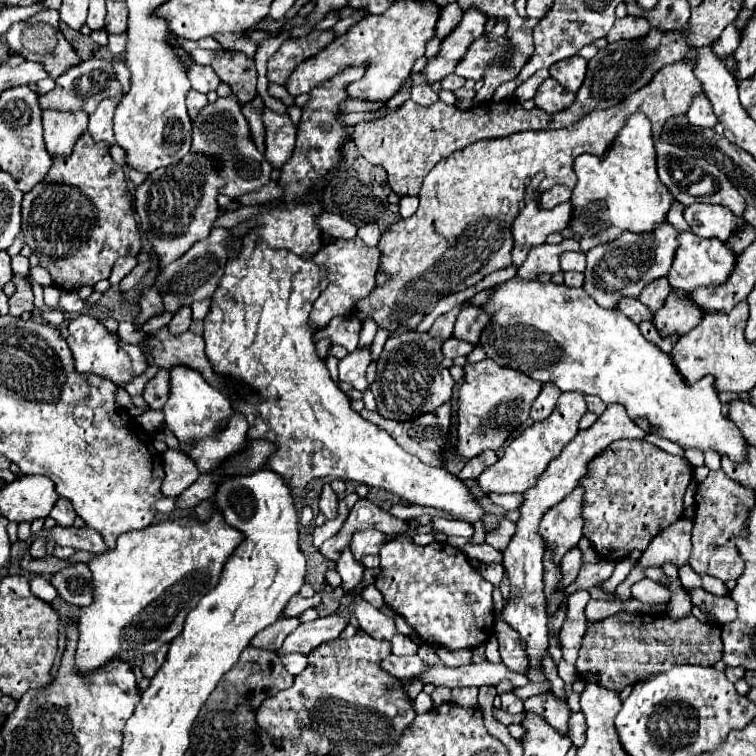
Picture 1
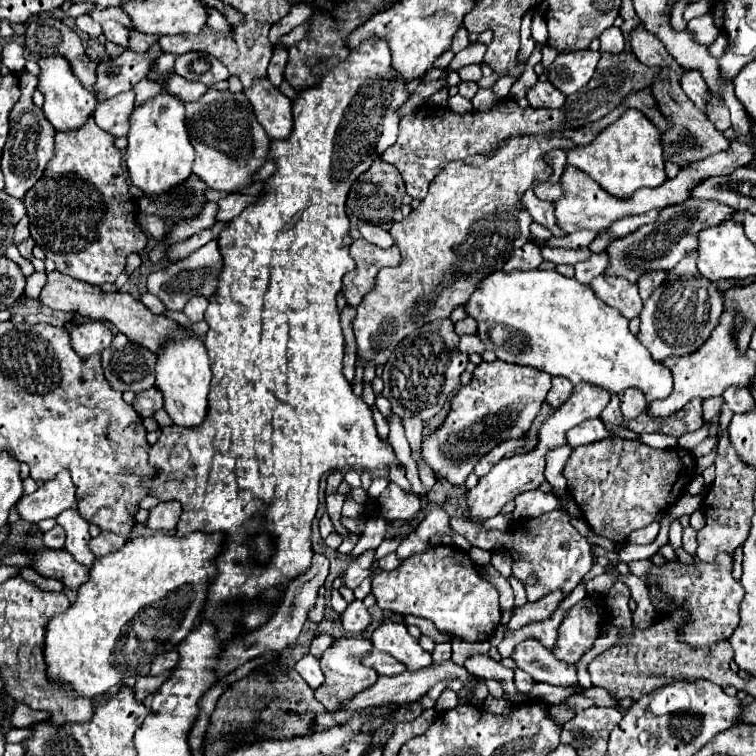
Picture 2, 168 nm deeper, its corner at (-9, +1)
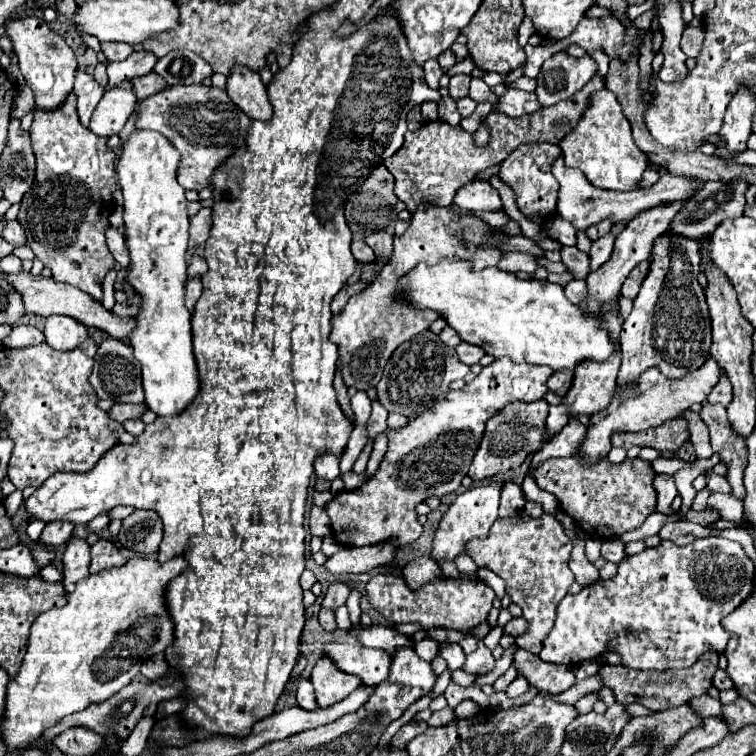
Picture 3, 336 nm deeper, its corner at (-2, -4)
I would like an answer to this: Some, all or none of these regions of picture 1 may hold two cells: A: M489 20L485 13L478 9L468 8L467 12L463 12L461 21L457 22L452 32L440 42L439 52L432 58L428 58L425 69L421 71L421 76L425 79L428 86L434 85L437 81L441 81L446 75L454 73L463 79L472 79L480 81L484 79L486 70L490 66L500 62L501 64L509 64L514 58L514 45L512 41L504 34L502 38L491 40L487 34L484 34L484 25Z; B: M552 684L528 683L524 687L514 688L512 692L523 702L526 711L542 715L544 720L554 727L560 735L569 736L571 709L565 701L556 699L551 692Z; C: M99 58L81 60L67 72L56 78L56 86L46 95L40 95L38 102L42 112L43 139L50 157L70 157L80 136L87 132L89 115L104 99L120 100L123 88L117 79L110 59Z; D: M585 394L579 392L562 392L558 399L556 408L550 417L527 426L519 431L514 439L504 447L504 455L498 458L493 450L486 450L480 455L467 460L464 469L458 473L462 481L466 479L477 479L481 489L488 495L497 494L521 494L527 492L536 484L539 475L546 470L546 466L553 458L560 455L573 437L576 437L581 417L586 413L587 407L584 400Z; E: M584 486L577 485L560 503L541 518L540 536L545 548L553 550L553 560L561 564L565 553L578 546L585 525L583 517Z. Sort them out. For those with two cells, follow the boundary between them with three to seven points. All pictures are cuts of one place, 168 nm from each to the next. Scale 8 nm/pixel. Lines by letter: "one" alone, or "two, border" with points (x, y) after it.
A: two, border (483, 34), (469, 45), (455, 66), (454, 72)
B: two, border (550, 692), (534, 694), (522, 701)
C: two, border (43, 111), (46, 109), (70, 112), (82, 110), (88, 116)
D: two, border (499, 458), (490, 464), (477, 478)
E: one

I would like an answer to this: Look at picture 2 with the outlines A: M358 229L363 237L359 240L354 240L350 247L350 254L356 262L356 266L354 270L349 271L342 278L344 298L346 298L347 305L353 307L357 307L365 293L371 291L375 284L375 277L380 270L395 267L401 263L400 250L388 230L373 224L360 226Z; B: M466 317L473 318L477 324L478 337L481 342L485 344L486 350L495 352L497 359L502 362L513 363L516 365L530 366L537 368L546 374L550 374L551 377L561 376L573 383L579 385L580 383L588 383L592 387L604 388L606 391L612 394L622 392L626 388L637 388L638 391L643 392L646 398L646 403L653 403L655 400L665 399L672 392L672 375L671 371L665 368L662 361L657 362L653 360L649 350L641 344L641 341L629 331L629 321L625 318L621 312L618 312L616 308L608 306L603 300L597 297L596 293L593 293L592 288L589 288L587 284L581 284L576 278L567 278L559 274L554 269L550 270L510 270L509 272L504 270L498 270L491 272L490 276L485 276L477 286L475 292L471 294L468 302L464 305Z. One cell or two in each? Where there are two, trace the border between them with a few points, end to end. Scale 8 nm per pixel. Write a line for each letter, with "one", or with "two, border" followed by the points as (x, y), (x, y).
A: two, border (362, 237), (379, 247), (388, 248), (393, 244), (395, 245)
B: one

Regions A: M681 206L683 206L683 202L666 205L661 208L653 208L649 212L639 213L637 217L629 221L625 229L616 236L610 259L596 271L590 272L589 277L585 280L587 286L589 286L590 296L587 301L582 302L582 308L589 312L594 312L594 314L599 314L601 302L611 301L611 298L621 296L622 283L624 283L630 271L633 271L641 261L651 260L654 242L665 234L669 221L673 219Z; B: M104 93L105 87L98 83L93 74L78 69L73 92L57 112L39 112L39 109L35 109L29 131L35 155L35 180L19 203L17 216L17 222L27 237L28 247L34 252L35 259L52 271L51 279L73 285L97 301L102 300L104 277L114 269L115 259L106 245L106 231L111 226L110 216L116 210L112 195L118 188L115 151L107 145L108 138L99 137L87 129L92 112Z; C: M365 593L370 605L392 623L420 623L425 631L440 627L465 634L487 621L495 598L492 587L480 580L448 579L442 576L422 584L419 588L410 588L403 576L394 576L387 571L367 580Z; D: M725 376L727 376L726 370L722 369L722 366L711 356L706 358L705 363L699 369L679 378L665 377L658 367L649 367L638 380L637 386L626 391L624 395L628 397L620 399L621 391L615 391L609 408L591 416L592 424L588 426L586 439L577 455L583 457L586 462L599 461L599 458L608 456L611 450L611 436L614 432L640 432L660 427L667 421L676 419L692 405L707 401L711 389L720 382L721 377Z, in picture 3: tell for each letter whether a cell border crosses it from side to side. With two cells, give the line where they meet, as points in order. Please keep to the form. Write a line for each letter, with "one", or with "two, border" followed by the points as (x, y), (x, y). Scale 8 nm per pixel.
A: one
B: two, border (73, 91), (76, 98), (77, 116), (86, 128)
C: one
D: one

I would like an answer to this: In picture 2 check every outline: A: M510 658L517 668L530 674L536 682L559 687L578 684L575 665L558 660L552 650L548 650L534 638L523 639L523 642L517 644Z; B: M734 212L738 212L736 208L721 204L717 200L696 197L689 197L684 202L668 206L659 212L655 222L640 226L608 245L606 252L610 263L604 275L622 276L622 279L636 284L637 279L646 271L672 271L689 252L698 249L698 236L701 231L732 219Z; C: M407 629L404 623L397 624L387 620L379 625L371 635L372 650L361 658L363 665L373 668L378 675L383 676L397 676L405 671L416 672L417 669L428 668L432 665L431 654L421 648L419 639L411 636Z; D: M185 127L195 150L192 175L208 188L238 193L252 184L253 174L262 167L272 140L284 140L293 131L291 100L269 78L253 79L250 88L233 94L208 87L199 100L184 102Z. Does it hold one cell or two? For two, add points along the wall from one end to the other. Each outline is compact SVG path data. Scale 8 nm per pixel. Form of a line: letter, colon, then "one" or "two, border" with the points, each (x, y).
A: one
B: one
C: two, border (373, 647), (393, 655), (403, 664), (406, 670)
D: two, border (243, 92), (250, 103), (258, 123), (269, 139)

